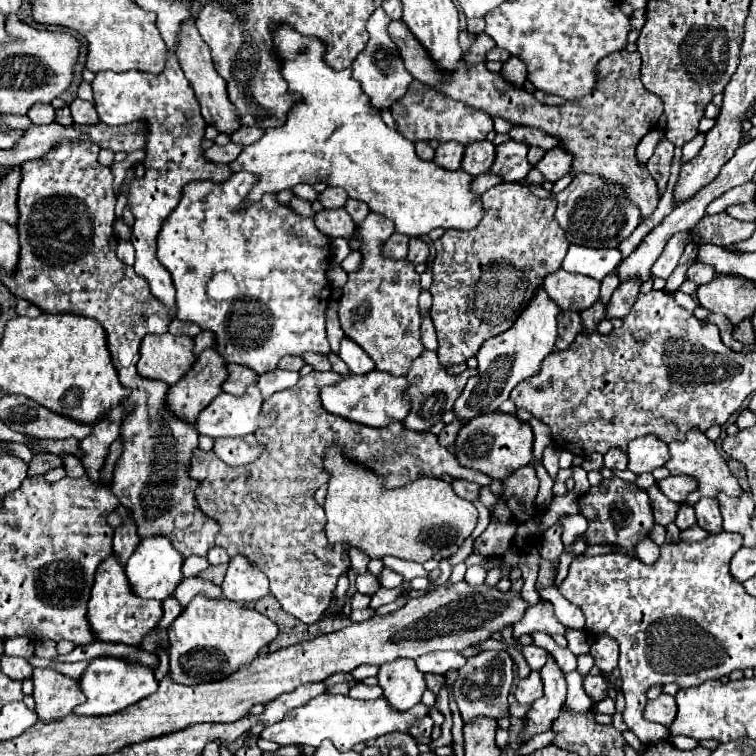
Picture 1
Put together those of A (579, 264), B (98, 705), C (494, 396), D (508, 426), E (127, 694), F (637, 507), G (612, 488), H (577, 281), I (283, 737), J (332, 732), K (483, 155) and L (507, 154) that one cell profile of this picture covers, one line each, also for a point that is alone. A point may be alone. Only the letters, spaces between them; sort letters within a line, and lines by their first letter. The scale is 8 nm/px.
A
B E
C
D
F G
H
I J
K
L

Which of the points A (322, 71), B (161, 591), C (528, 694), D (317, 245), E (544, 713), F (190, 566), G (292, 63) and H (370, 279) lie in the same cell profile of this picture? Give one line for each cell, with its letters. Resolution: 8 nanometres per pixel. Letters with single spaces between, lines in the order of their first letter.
A G
B
C
D
E
F
H

